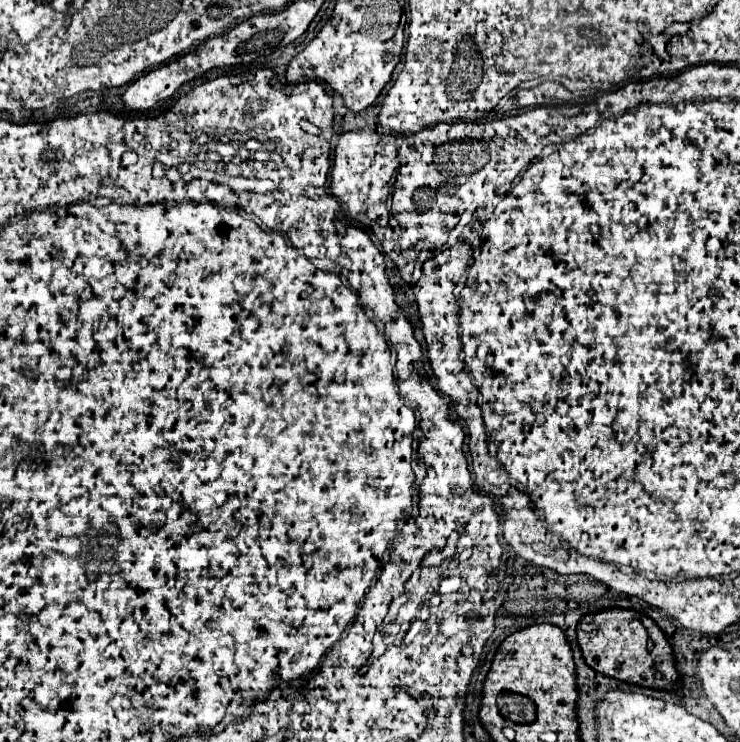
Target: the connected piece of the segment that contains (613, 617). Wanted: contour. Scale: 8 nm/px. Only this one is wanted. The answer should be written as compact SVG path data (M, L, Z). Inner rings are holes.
M605 609L597 613L587 613L579 621L577 627L577 641L583 651L583 659L591 669L625 681L625 683L635 683L641 687L655 687L655 689L677 689L679 675L675 669L673 653L671 647L663 635L663 631L649 619L647 615L633 611L633 609ZM581 623L593 623L599 629L593 631L583 631ZM653 667L657 675L653 673Z

